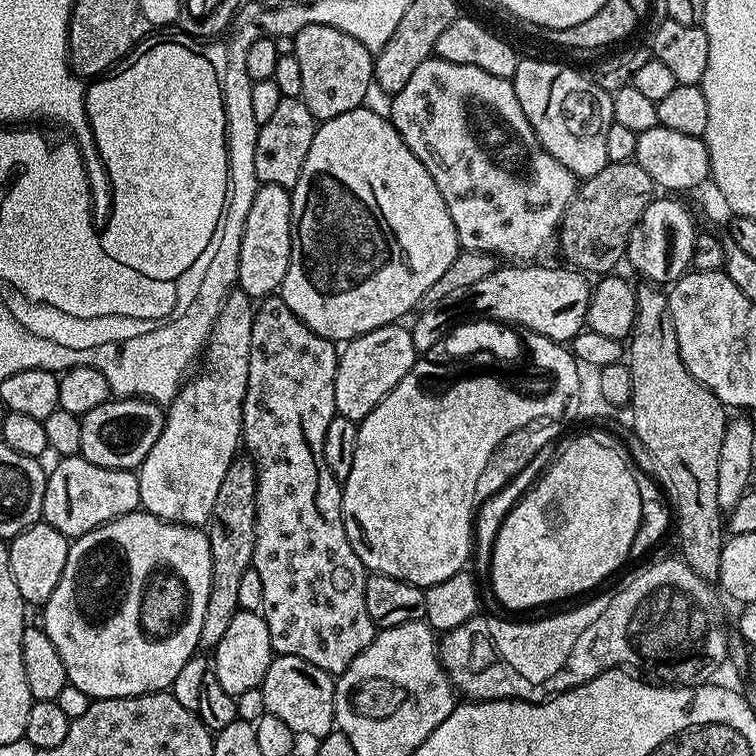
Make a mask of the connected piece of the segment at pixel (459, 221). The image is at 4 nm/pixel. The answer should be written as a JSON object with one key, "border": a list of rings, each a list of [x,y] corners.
{"border":[[[433,58],[418,66],[418,70],[414,70],[414,75],[410,77],[410,82],[406,82],[402,90],[395,92],[391,100],[392,125],[396,127],[398,134],[402,134],[402,142],[410,146],[414,158],[418,158],[418,162],[422,162],[422,166],[430,170],[430,178],[434,178],[434,186],[438,186],[439,192],[442,193],[442,202],[446,202],[446,210],[450,210],[450,218],[454,221],[454,230],[458,230],[458,242],[463,251],[484,252],[504,262],[544,262],[551,252],[557,251],[560,225],[564,222],[568,207],[576,199],[578,178],[570,170],[566,170],[566,166],[562,166],[558,158],[551,156],[542,146],[542,142],[538,142],[526,114],[522,114],[522,105],[518,103],[518,94],[514,94],[511,80],[498,78],[478,66],[458,66],[458,62]]]}

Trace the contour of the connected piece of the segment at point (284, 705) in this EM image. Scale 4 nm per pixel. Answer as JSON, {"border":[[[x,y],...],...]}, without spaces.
{"border":[[[277,655],[270,662],[270,670],[266,670],[266,678],[259,689],[264,699],[265,713],[274,718],[282,718],[282,722],[286,722],[286,726],[290,726],[290,730],[294,730],[297,737],[323,738],[334,731],[336,682],[333,673],[322,670],[302,658]]]}

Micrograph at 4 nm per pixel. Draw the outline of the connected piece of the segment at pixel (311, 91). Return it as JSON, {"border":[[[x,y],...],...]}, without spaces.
{"border":[[[317,24],[295,29],[294,37],[297,42],[295,56],[302,70],[301,97],[317,122],[338,118],[338,114],[346,114],[367,101],[364,99],[368,96],[368,87],[371,89],[374,84],[374,54],[366,50],[358,38],[350,38],[350,34],[334,30],[334,26]]]}

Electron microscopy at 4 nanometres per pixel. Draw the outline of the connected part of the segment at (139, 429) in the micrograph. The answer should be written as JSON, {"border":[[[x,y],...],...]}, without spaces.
{"border":[[[110,398],[102,406],[94,406],[94,410],[81,419],[79,455],[98,466],[139,469],[154,442],[158,442],[158,434],[162,434],[165,415],[165,409],[153,400]]]}

